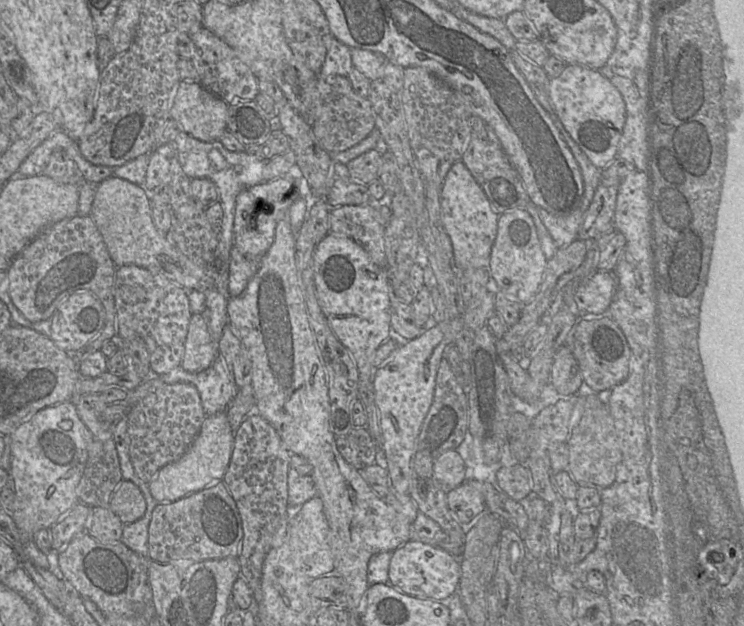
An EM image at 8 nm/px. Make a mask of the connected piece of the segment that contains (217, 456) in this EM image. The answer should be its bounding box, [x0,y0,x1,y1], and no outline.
[148,411,234,503]

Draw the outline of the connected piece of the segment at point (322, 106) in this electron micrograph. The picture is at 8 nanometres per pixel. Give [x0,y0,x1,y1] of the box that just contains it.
[309,76,375,154]

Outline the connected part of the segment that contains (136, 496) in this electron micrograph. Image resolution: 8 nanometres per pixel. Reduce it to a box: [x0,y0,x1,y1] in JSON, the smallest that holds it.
[109,479,146,524]

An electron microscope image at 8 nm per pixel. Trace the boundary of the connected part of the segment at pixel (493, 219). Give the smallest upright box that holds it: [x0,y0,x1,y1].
[440,160,499,271]

